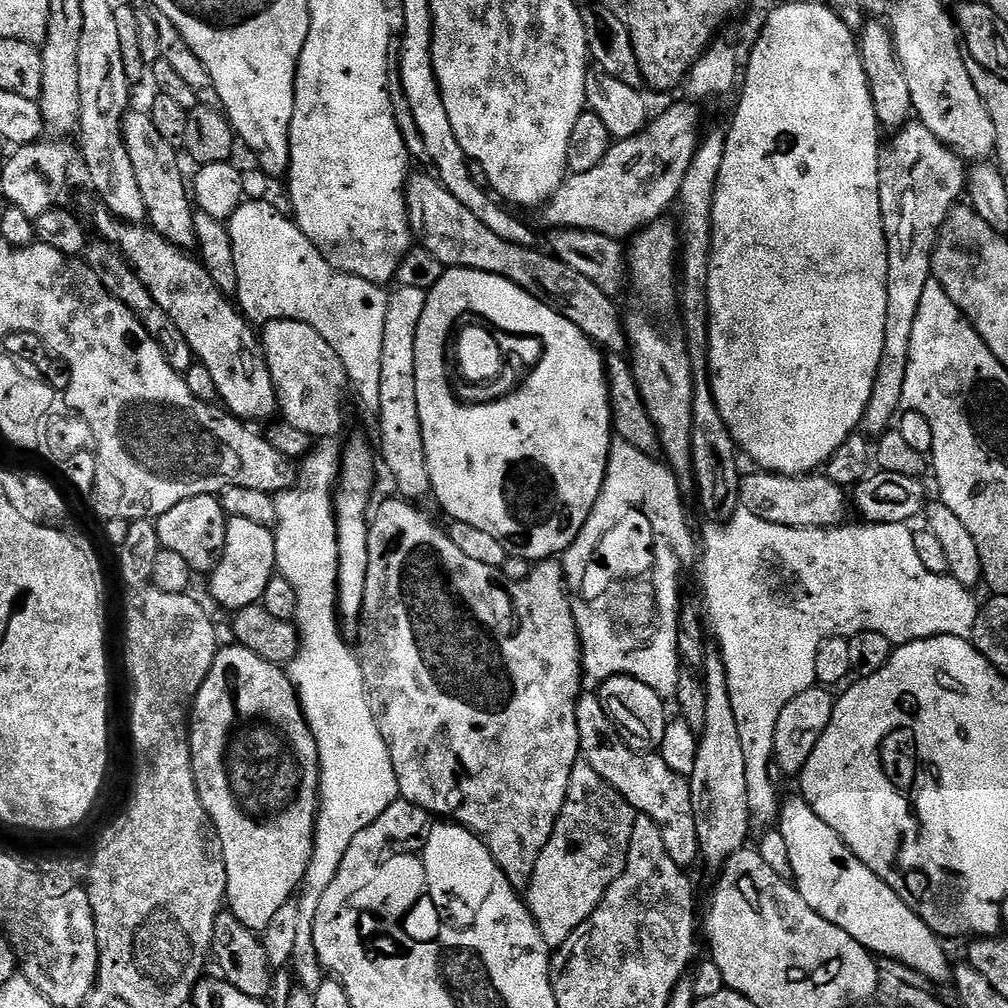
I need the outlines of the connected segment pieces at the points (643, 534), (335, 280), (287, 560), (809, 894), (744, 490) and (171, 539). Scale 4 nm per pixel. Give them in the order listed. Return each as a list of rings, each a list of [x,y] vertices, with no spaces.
[[[619,438],[613,439],[612,449],[608,455],[608,469],[604,485],[578,538],[568,547],[568,551],[563,553],[562,567],[566,587],[576,613],[576,629],[580,635],[580,658],[583,671],[585,673],[592,672],[596,682],[603,681],[610,676],[634,676],[642,682],[646,682],[646,686],[650,686],[660,696],[672,698],[676,694],[676,679],[679,678],[682,671],[682,657],[678,646],[678,622],[680,621],[678,613],[682,595],[680,596],[680,556],[676,553],[676,547],[683,542],[684,535],[688,532],[688,512],[684,509],[684,496],[680,493],[681,481],[667,463],[661,462],[659,459],[656,461],[656,459],[655,455],[642,450],[634,450],[634,446],[630,446],[630,442]]]
[[[245,199],[238,210],[226,222],[233,243],[235,269],[238,270],[238,286],[234,295],[239,311],[253,325],[263,326],[270,320],[297,320],[322,334],[330,342],[334,354],[342,358],[342,366],[348,375],[349,385],[356,388],[360,408],[372,422],[379,421],[378,389],[382,383],[382,337],[386,330],[386,306],[389,293],[366,278],[351,276],[332,268],[322,253],[302,234],[295,219],[283,216],[268,200]]]
[[[337,437],[319,439],[315,448],[305,455],[303,466],[300,466],[300,480],[301,482],[303,480],[306,488],[294,486],[284,489],[273,497],[276,512],[274,525],[276,572],[282,578],[286,578],[290,586],[294,586],[294,594],[298,597],[294,623],[297,632],[300,633],[300,645],[296,657],[287,665],[286,671],[296,688],[304,716],[308,720],[320,751],[320,814],[316,818],[316,837],[312,843],[312,857],[304,875],[302,891],[298,896],[300,917],[290,965],[299,987],[311,993],[316,992],[321,982],[326,979],[326,974],[320,967],[318,952],[314,950],[314,918],[318,914],[318,902],[322,902],[322,894],[326,894],[326,886],[334,882],[334,874],[338,874],[338,866],[342,866],[342,858],[346,858],[346,850],[350,850],[350,842],[354,842],[354,838],[358,838],[358,834],[362,834],[362,830],[366,830],[366,826],[370,826],[370,822],[381,816],[400,796],[390,750],[382,738],[382,730],[378,730],[378,722],[374,722],[374,714],[368,705],[366,682],[362,678],[360,659],[356,657],[353,645],[342,631],[342,621],[336,606],[338,526],[334,493],[339,483],[339,475],[343,471],[344,448],[342,444],[340,446],[340,442]]]
[[[803,798],[795,799],[783,801],[778,829],[786,838],[793,866],[791,879],[806,906],[826,918],[826,922],[834,922],[834,926],[846,930],[846,934],[873,957],[898,962],[922,974],[933,985],[944,984],[947,980],[949,983],[954,976],[954,964],[948,961],[948,952],[940,945],[943,944],[941,937],[902,902],[891,884],[855,856],[844,839],[826,826]]]
[[[754,470],[753,473],[748,475],[743,475],[740,478],[740,503],[747,510],[756,512],[758,514],[758,518],[766,518],[770,522],[774,522],[775,524],[788,524],[792,528],[834,528],[840,525],[843,525],[845,521],[849,519],[848,512],[846,510],[846,504],[848,508],[848,496],[844,494],[845,489],[832,480],[828,479],[827,475],[824,474],[805,474],[803,476],[788,476],[788,475],[778,475],[772,472],[766,472],[763,470]]]
[[[205,494],[186,498],[178,502],[178,506],[166,510],[166,514],[155,517],[154,523],[161,548],[169,548],[182,554],[182,558],[186,558],[186,562],[192,567],[193,573],[211,573],[223,553],[228,525],[228,516],[219,495]]]

